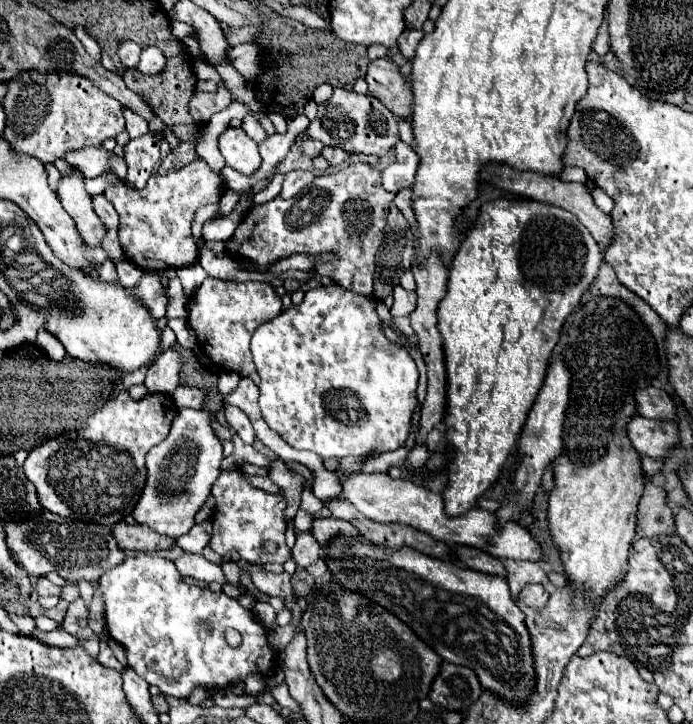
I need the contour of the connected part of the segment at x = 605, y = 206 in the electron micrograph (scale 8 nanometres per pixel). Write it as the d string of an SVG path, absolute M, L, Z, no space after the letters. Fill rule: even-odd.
M587 182L587 188L595 194L593 198L595 198L595 202L597 202L597 206L601 208L601 210L605 210L605 213L610 214L614 207L614 201L612 198L609 198L597 184L593 184L593 182Z

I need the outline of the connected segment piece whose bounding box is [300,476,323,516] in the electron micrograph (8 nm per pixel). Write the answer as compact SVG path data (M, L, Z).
M311 476L311 478L305 482L300 504L300 509L312 516L318 513L317 511L320 511L323 507L323 502L315 497L312 492L313 480L315 480L315 476Z

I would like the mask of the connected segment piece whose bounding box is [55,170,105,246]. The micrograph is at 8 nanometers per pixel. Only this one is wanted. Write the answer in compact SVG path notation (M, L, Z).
M79 170L71 176L63 176L55 194L63 204L63 208L67 210L67 214L75 218L75 224L85 242L89 246L101 246L101 238L105 236L105 226L101 224L91 206L91 196L85 190L83 180L85 176Z

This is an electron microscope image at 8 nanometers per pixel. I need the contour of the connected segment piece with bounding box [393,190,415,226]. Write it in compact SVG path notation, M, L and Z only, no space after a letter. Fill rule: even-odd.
M401 190L399 194L395 194L395 206L403 212L403 216L407 218L407 222L411 226L415 226L415 214L411 210L411 190Z

